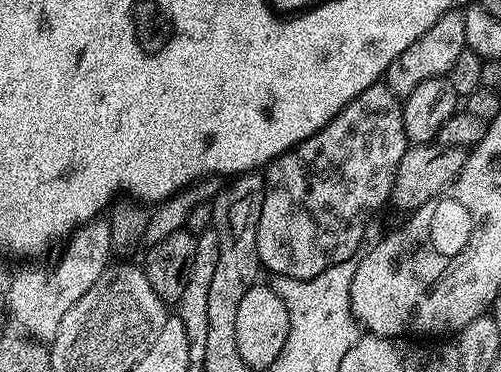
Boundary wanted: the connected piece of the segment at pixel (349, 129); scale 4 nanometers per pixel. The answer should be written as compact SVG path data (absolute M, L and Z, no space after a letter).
M378 81L350 100L350 104L317 134L268 163L262 216L258 220L258 256L267 273L269 270L272 276L310 280L324 274L326 268L361 253L368 210L376 210L391 199L398 164L402 164L402 156L410 145L402 124L403 111L401 99L396 98L383 81Z

